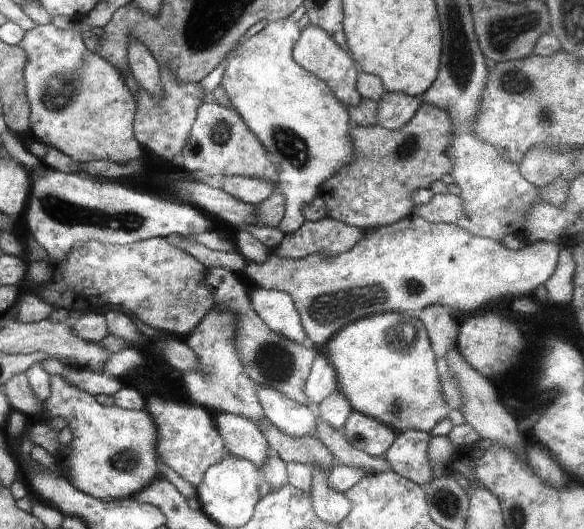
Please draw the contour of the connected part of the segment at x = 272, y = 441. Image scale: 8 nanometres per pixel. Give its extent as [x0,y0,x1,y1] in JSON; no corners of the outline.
[257,416,339,476]

